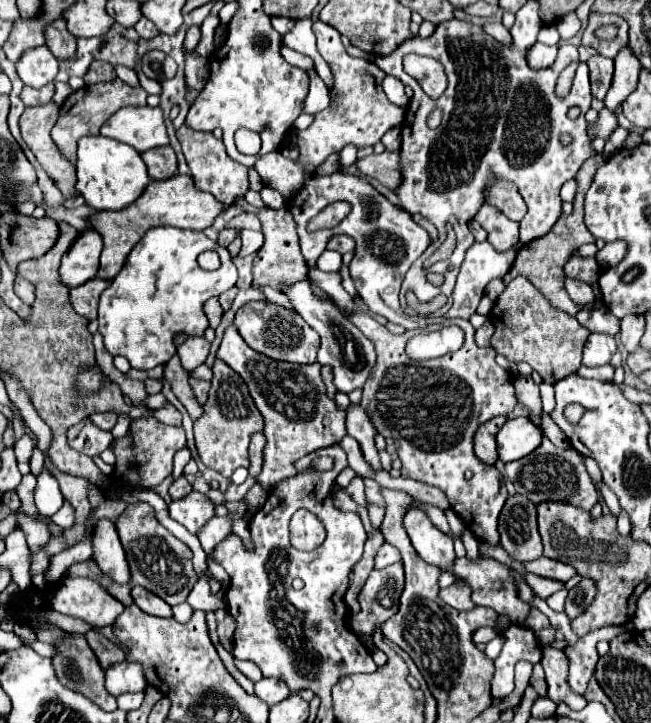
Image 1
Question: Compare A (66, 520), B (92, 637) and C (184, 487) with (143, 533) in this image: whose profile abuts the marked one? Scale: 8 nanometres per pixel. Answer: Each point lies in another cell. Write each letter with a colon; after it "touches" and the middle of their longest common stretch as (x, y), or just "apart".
A: apart
B: apart
C: apart

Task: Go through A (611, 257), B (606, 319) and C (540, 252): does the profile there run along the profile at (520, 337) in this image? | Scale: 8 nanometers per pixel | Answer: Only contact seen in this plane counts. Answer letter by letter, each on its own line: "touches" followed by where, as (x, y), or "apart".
A: apart
B: touches (581, 324)
C: touches (542, 293)

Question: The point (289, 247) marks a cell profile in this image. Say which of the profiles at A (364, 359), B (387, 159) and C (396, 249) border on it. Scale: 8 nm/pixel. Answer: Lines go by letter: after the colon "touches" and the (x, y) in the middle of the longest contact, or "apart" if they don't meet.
A: touches (294, 283)
B: apart
C: touches (298, 237)

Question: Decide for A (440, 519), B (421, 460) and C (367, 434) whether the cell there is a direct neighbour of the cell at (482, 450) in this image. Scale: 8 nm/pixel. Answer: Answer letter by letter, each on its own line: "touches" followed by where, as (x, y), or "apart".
A: apart
B: touches (473, 440)
C: apart

